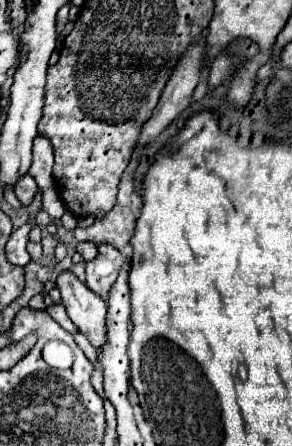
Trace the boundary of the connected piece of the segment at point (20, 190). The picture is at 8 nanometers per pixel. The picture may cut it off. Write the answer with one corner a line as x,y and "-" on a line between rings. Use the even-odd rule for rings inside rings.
26,173
24,177
20,177
18,183
16,183
16,195
18,195
20,203
22,203
22,205
30,205
32,199
34,199
36,189
38,189
38,185
36,185
34,177
30,177
28,173

